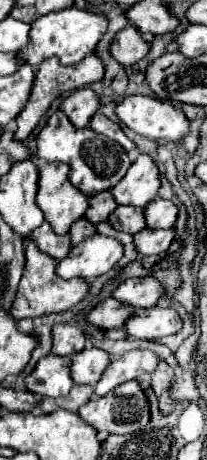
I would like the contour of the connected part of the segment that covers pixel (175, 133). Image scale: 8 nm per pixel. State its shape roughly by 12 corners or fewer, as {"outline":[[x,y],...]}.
{"outline":[[130,95],[118,119],[152,141],[180,143],[188,119],[170,101]]}

